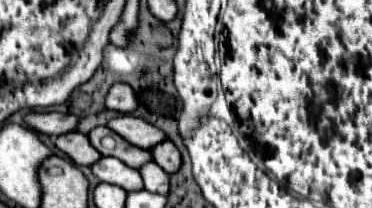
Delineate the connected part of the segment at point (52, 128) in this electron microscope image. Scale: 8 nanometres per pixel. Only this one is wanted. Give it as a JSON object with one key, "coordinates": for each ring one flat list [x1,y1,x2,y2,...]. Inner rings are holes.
{"coordinates":[[31,113,25,117,31,129,45,133,45,135,65,135,77,129,79,119,75,115,63,115,63,113]]}

